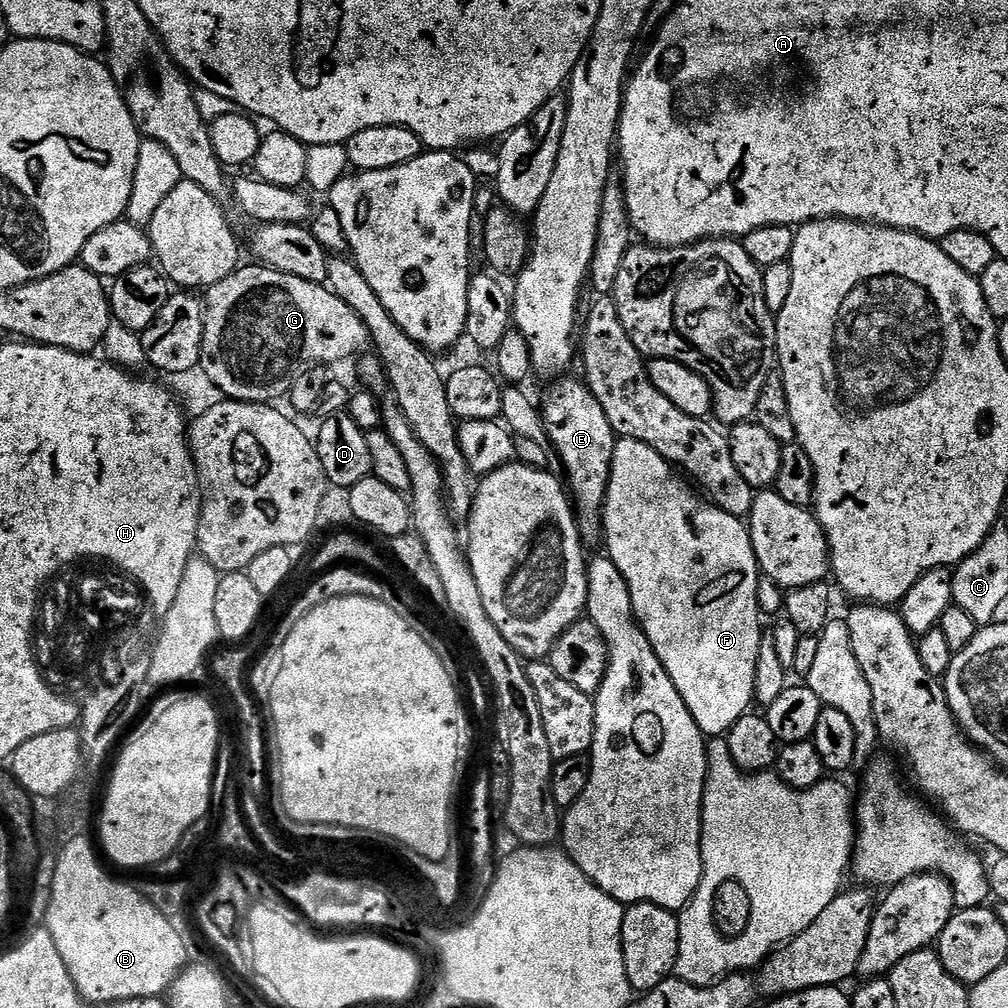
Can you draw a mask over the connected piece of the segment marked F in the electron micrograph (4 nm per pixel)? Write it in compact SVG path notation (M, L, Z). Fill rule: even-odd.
M617 439L608 493L604 503L603 539L606 544L608 540L607 559L612 560L614 566L618 566L622 578L626 578L628 589L632 595L632 609L636 612L637 621L640 627L644 629L654 654L658 654L658 662L662 662L666 674L670 674L678 694L682 694L682 698L701 732L704 733L705 737L716 738L721 735L720 708L740 708L736 710L744 710L747 709L744 707L748 703L751 705L754 700L754 678L756 677L760 637L762 635L762 629L760 629L760 580L762 581L762 573L754 554L752 534L746 527L745 521L741 517L726 514L707 499L704 499L705 501L699 500L695 491L697 492L697 489L673 465L664 460L662 454L658 454L650 446L646 446L646 442Z

